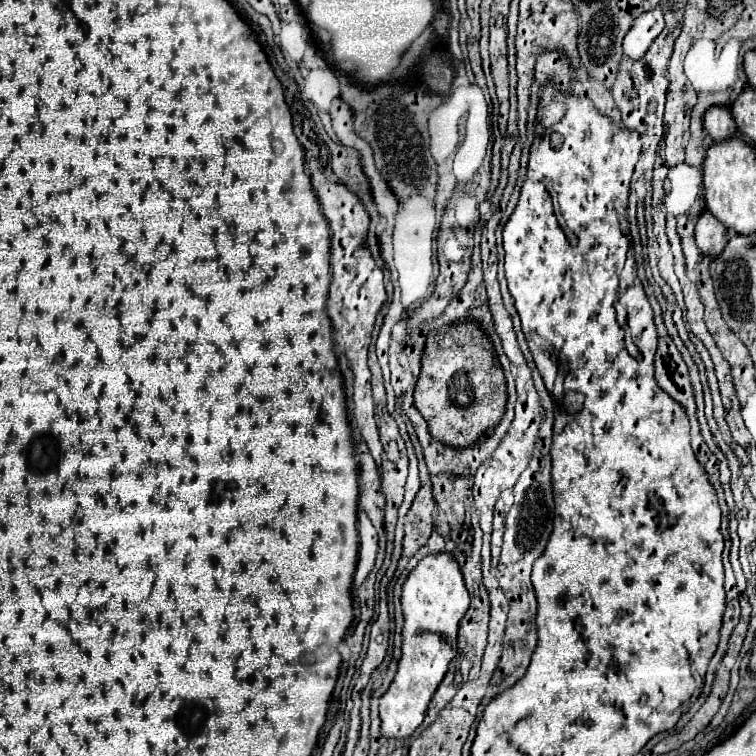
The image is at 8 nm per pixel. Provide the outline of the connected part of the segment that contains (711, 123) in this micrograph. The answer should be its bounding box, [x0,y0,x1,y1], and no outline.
[704,106,736,142]

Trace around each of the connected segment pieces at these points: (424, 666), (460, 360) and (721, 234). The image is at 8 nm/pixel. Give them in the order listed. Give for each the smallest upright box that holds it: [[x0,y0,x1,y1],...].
[[380,554,470,740],[414,320,506,448],[696,212,728,256]]

